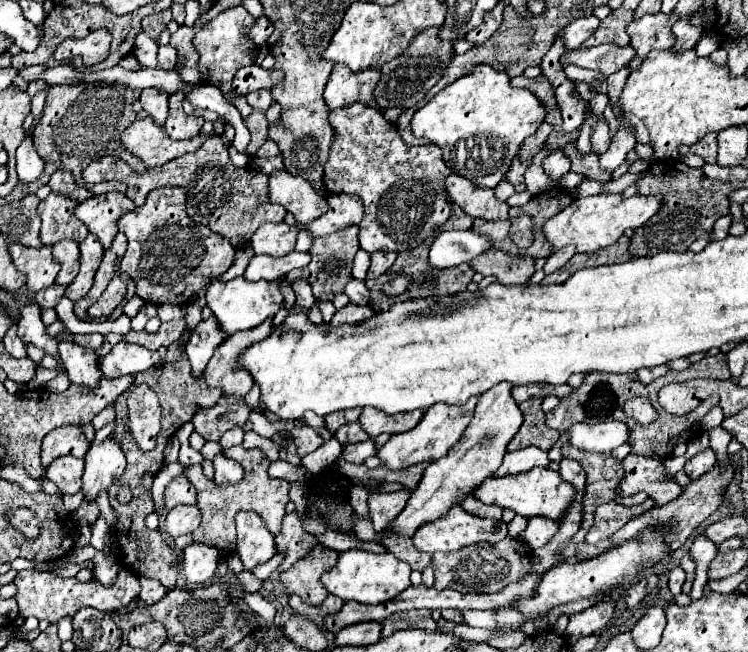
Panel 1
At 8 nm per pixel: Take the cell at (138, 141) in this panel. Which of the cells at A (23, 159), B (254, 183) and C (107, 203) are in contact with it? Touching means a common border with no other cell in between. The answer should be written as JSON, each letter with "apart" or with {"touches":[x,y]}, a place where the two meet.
{"A":"apart","B":{"touches":[180,156]},"C":"apart"}

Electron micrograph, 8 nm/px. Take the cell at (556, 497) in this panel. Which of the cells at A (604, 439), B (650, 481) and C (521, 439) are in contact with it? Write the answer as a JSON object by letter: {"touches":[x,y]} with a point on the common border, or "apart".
{"A":"apart","B":"apart","C":"apart"}

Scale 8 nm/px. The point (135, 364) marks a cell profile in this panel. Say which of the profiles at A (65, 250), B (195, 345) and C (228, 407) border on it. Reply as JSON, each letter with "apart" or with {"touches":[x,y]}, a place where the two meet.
{"A":"apart","B":"apart","C":"apart"}

